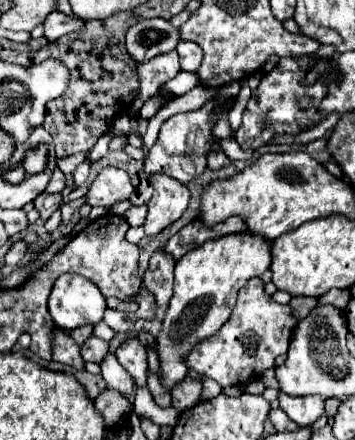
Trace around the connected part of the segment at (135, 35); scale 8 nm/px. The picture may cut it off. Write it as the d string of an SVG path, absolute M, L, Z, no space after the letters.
M164 18L142 20L126 32L126 48L138 62L146 62L158 54L174 50L180 40L180 28L172 26Z

